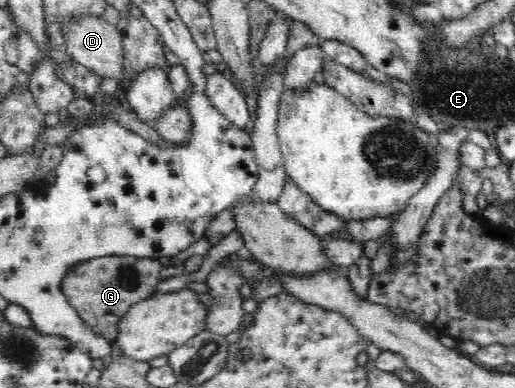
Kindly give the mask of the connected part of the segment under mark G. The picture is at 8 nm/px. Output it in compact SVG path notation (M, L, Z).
M104 256L81 261L70 269L62 282L62 289L68 302L77 310L81 318L91 329L113 342L118 330L120 318L139 300L149 298L156 292L155 285L161 281L158 277L161 261L157 258L137 258L136 256Z

